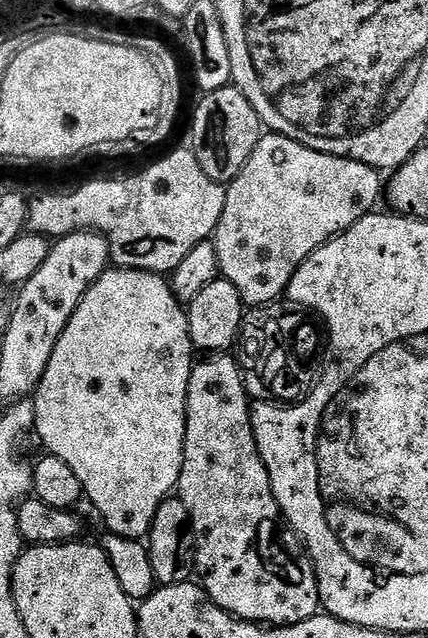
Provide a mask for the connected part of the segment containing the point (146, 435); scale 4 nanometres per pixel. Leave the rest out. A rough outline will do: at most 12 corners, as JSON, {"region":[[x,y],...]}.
{"region":[[110,269],[32,396],[105,531],[144,540],[183,469],[186,308]]}

